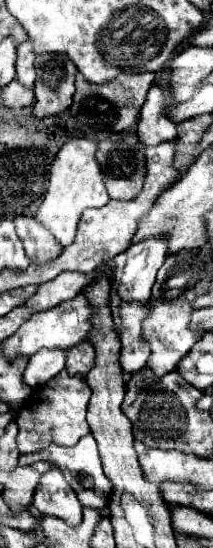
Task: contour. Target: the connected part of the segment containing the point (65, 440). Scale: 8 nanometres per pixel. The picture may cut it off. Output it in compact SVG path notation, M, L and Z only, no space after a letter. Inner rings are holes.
M66 370L58 372L46 384L36 386L30 398L16 414L18 422L18 450L20 454L40 452L46 448L46 440L58 446L74 446L82 436L90 432L86 422L86 410L92 390L88 388L84 376L70 376Z

